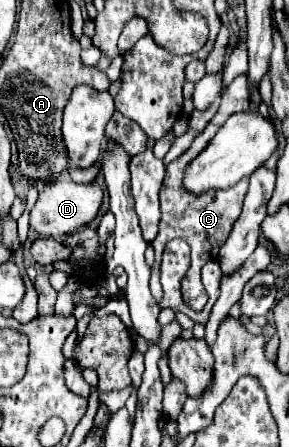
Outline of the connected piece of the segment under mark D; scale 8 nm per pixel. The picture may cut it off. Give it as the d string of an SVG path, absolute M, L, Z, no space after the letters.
M70 179L48 183L40 191L38 201L30 211L30 227L42 237L62 239L64 235L74 233L80 227L88 225L96 217L100 203L102 203L102 189L98 185L78 185Z

